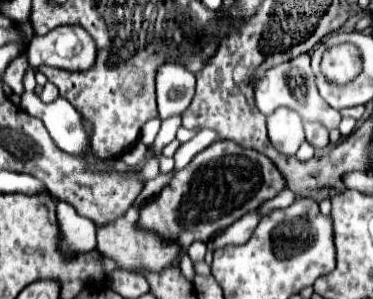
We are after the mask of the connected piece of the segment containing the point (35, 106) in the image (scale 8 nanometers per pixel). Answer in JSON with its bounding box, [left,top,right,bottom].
[21,67,89,153]

